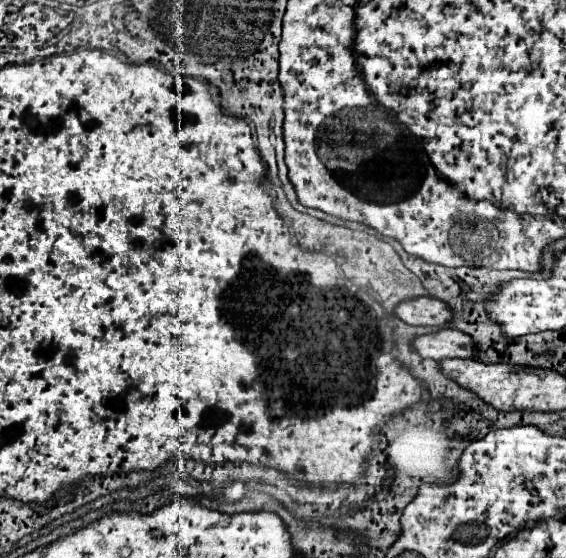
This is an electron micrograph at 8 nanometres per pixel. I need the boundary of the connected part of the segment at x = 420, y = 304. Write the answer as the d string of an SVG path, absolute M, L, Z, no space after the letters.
M434 297L408 299L396 305L394 315L408 325L444 325L448 323L448 309Z

